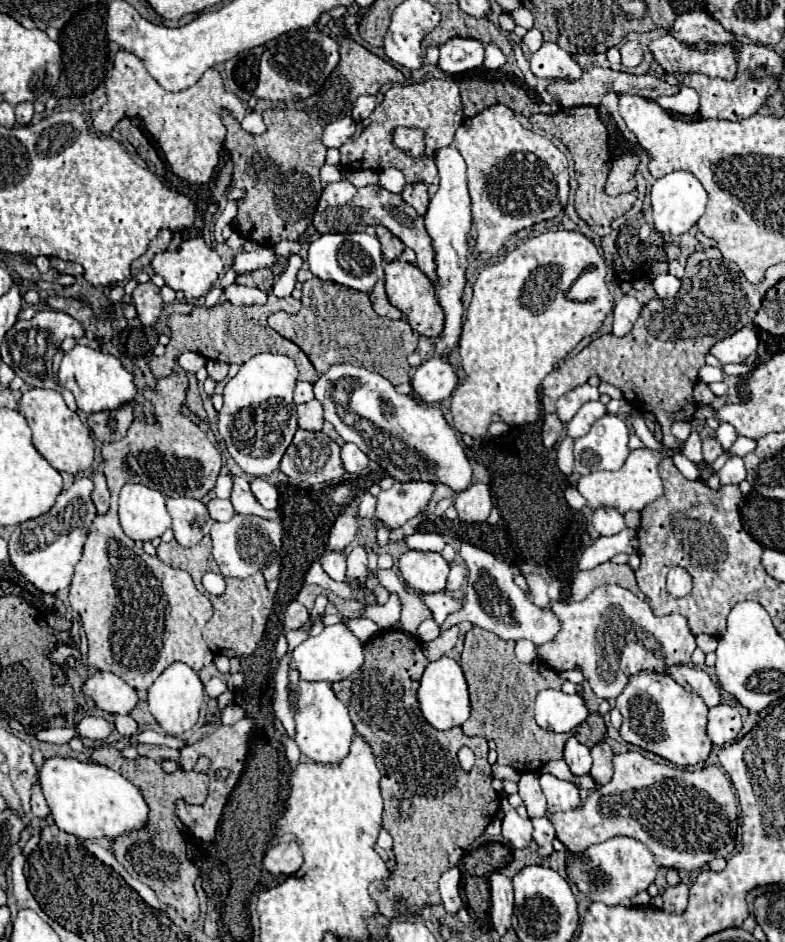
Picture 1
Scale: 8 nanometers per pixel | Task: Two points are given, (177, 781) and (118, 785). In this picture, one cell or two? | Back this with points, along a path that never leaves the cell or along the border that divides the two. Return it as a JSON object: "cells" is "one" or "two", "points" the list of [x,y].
{"cells":"two","points":[[90,762],[117,768],[118,772],[125,779],[133,783],[136,788],[139,788],[149,808],[147,823]]}

